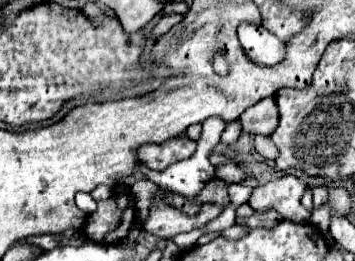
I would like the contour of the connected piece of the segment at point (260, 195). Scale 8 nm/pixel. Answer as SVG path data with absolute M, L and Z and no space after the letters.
M282 176L264 186L256 186L248 198L248 204L250 208L254 208L254 212L276 210L286 220L310 224L310 210L300 204L304 190L304 182L296 176Z

